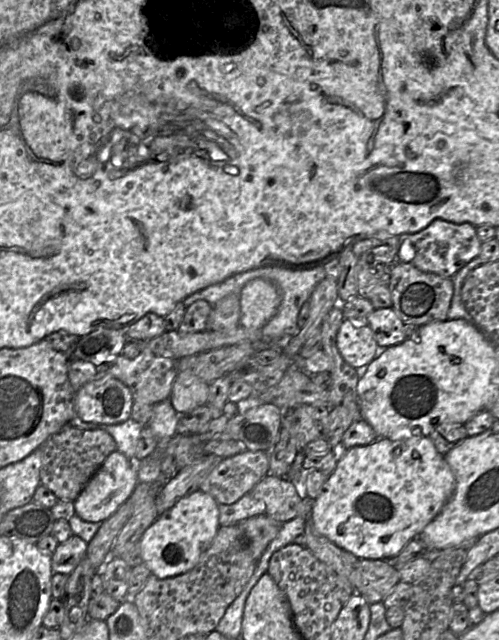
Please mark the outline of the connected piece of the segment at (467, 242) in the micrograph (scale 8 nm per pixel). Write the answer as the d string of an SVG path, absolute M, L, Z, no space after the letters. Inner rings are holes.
M435 219L426 228L416 233L403 234L400 238L398 259L410 263L421 271L452 278L463 266L476 258L481 250L476 227L470 223L453 223Z

